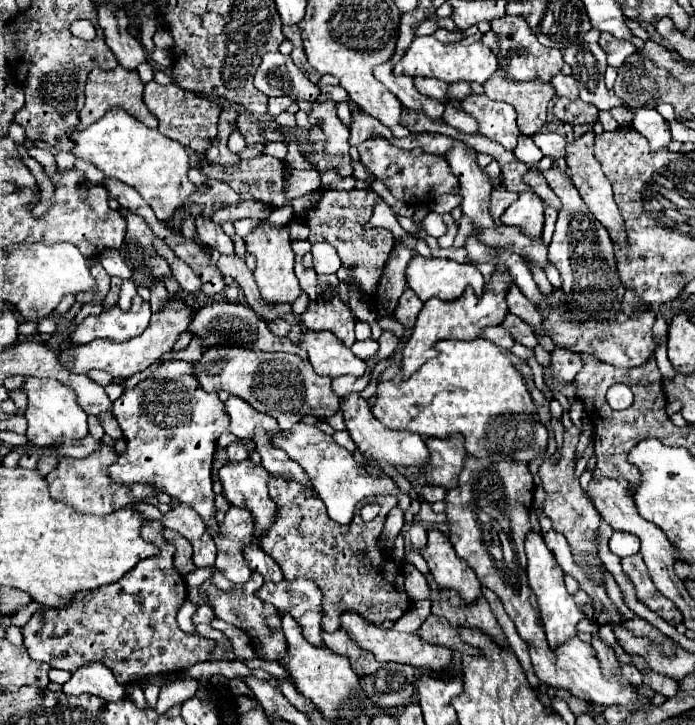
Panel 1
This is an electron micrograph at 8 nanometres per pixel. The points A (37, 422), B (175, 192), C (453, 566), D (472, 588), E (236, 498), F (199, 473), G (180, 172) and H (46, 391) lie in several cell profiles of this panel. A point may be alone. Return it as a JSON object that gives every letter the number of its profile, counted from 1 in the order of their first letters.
{"A":1,"B":2,"C":3,"D":3,"E":4,"F":5,"G":2,"H":1}

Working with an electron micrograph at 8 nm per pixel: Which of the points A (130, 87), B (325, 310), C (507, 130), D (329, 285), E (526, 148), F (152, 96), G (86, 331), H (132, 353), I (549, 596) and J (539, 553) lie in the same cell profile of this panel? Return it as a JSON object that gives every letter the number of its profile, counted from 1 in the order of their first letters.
{"A":1,"B":2,"C":3,"D":2,"E":4,"F":5,"G":6,"H":7,"I":8,"J":8}

